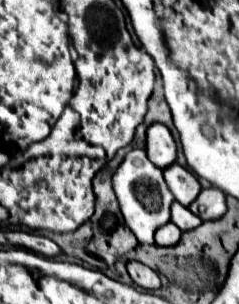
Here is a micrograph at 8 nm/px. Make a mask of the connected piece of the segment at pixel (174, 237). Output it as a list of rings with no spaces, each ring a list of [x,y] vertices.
[[[165,223],[163,227],[159,227],[155,231],[155,243],[157,245],[169,247],[169,245],[175,245],[179,239],[181,239],[181,231],[173,223]]]

